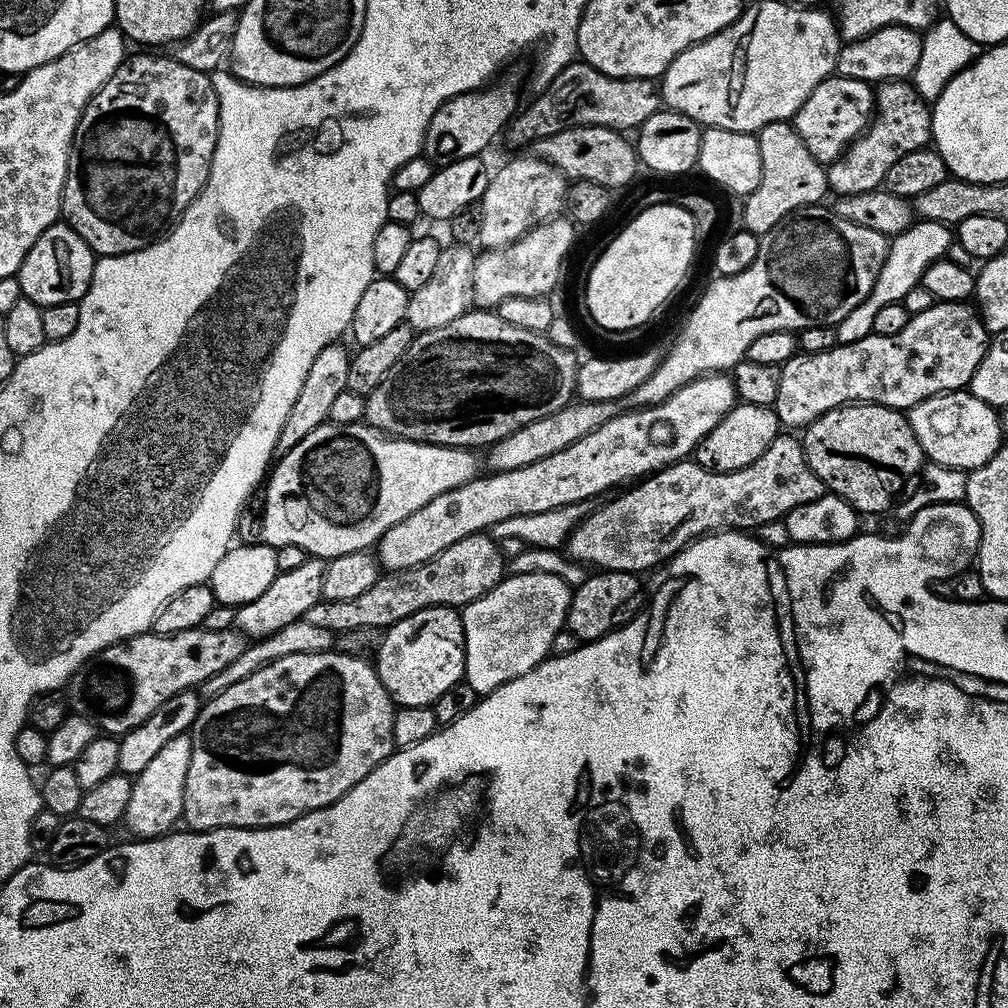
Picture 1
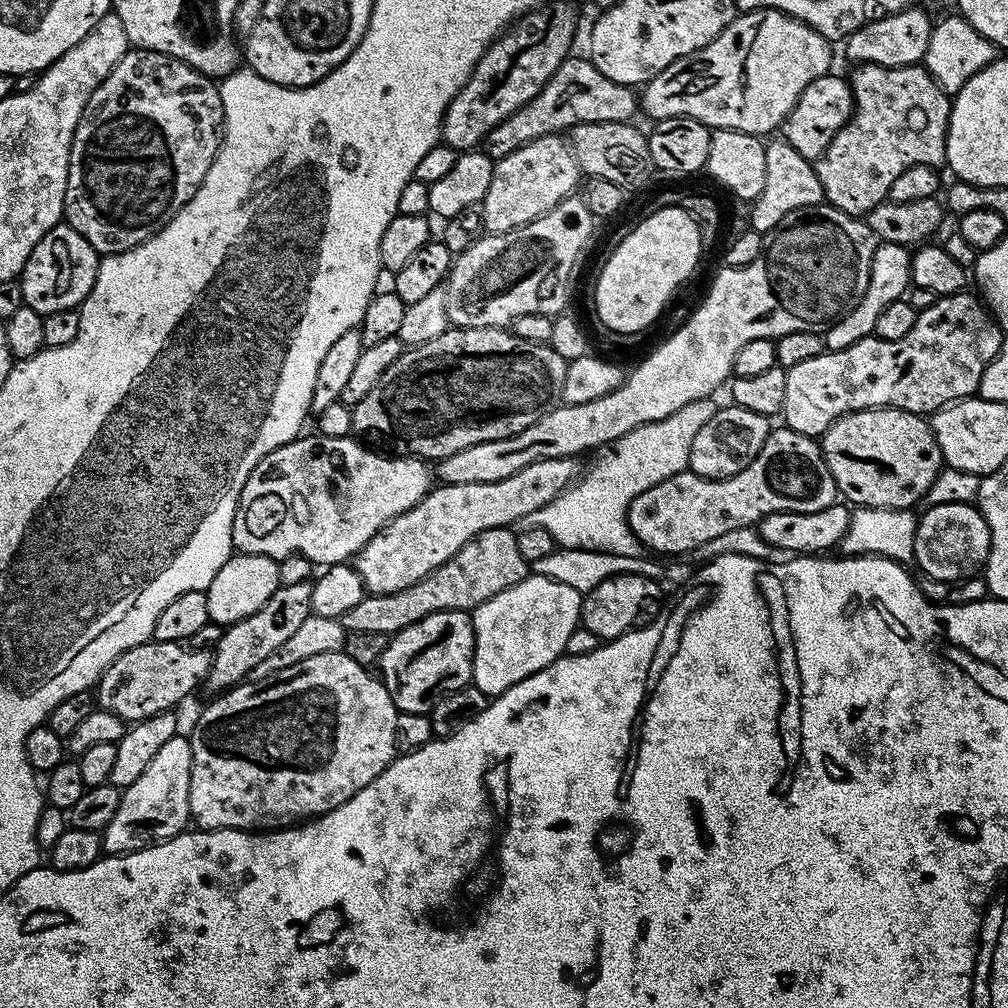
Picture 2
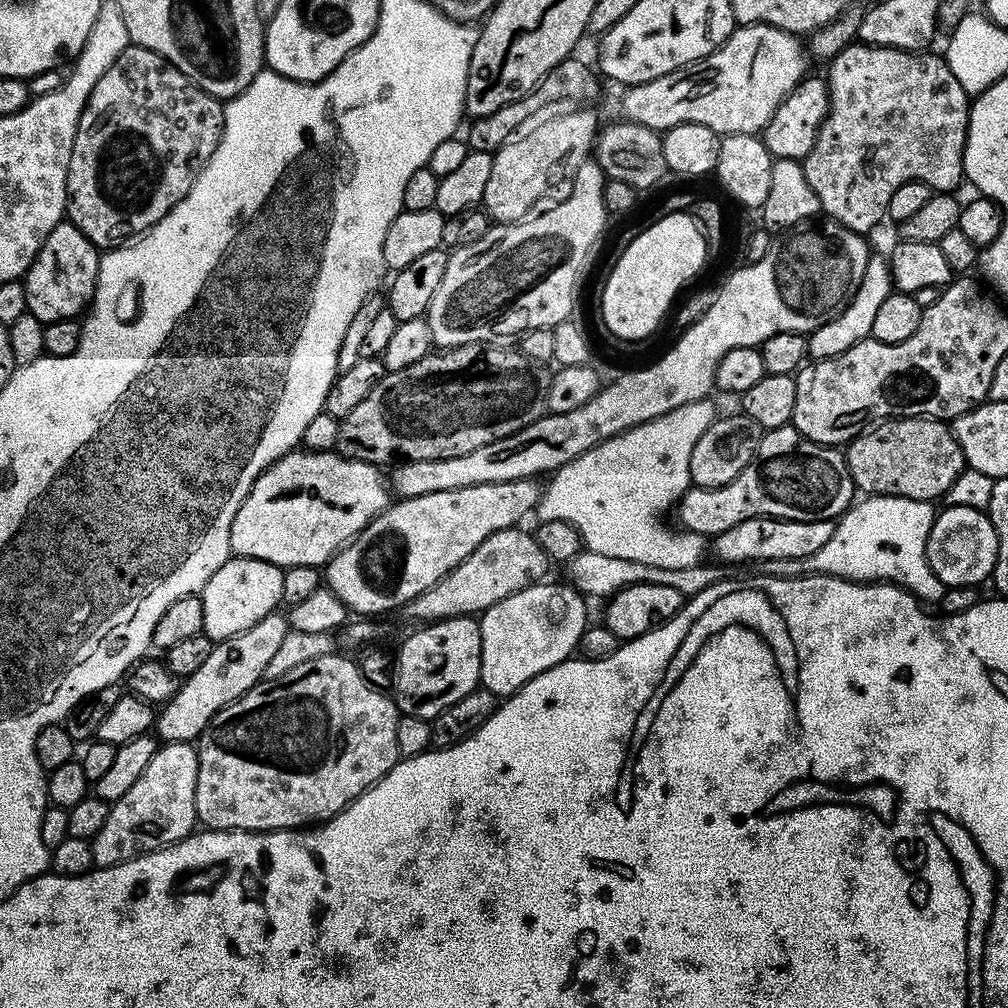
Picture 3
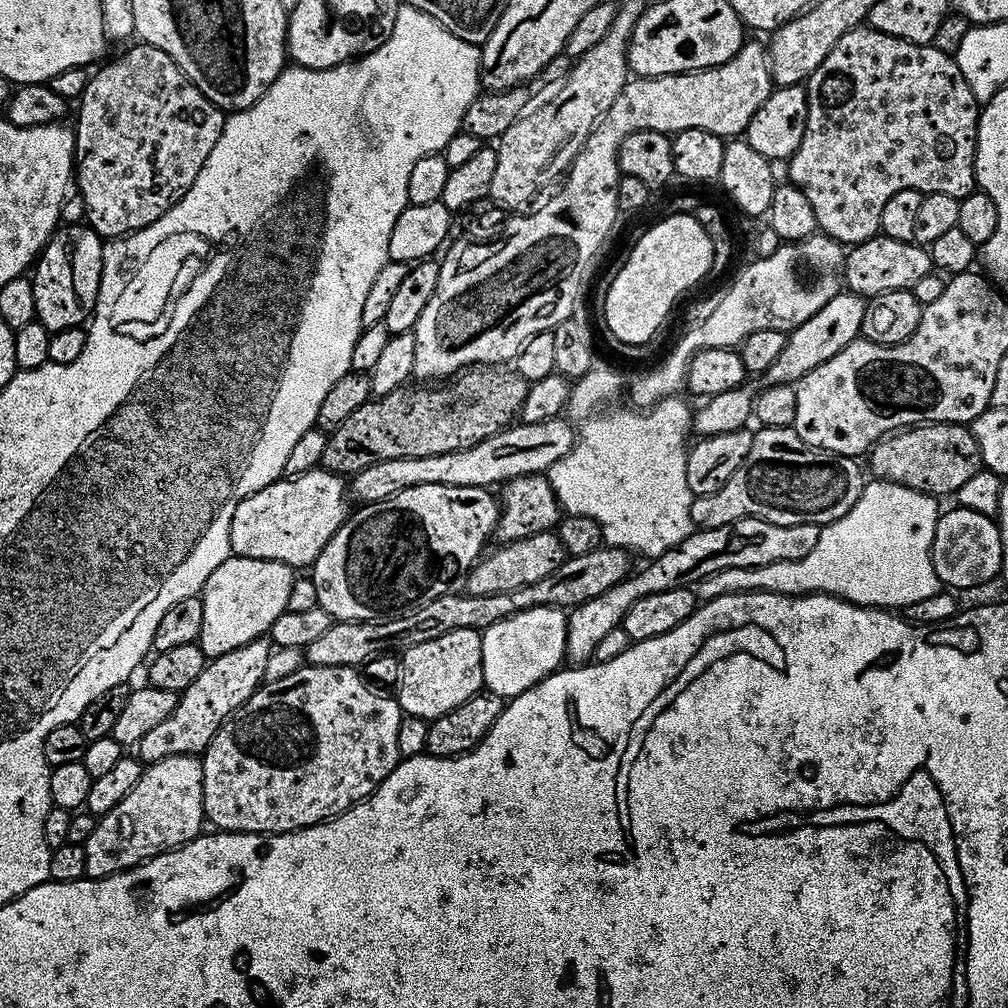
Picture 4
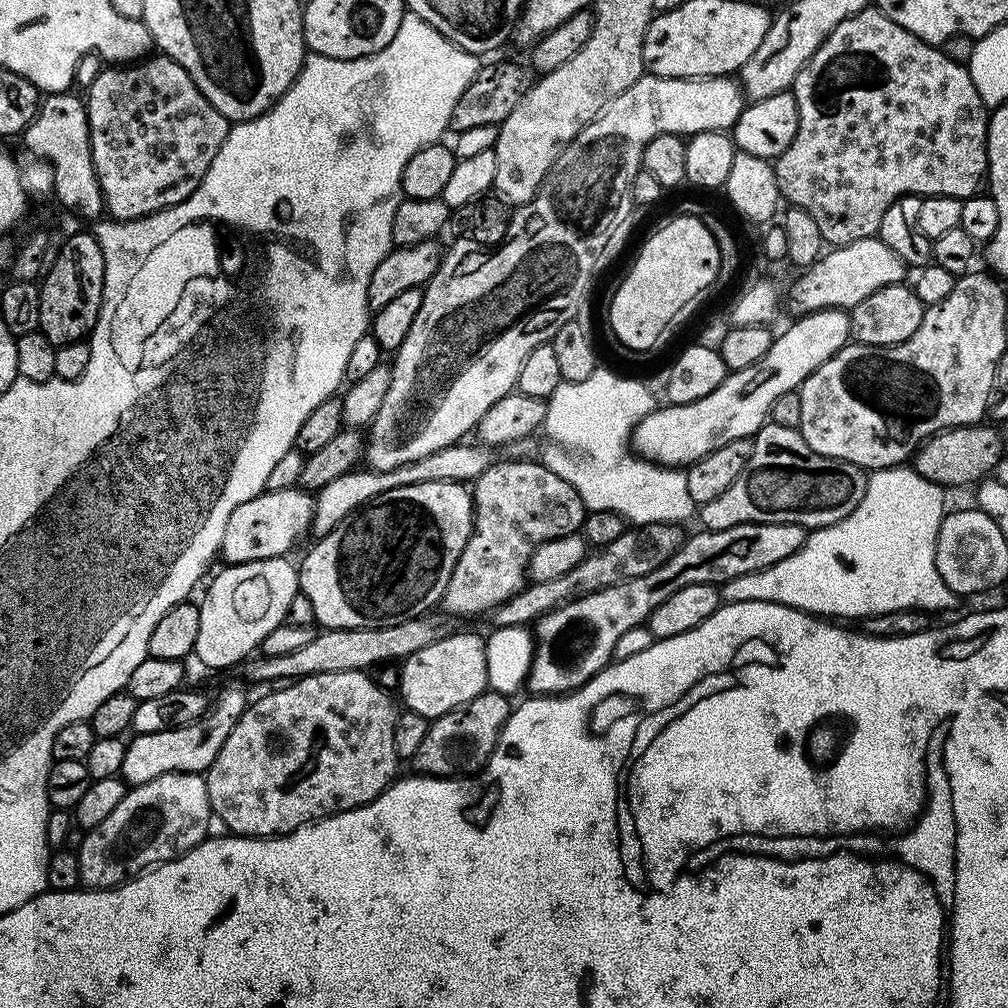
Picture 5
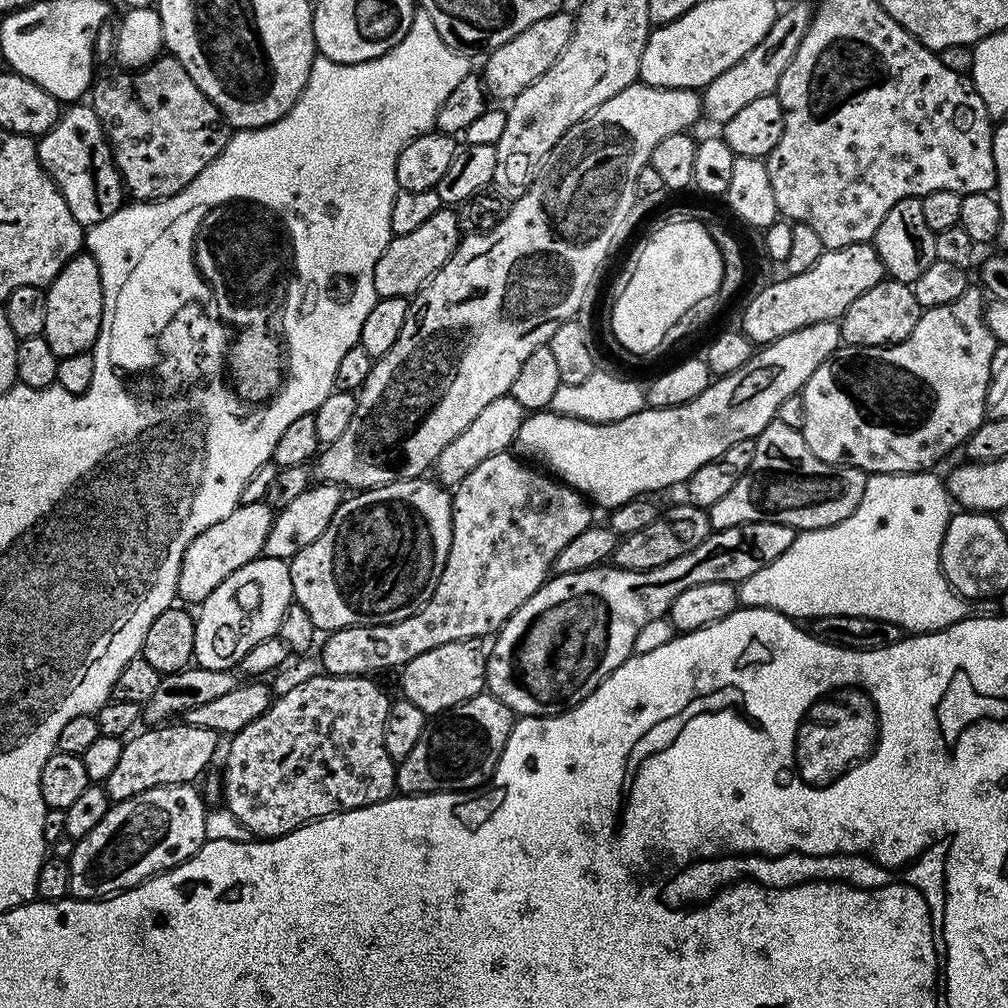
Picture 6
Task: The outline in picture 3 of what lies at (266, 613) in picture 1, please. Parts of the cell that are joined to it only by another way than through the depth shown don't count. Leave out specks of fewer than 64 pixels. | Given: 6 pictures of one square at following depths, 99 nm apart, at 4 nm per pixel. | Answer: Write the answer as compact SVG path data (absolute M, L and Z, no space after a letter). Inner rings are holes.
M277 610L266 614L262 622L254 622L250 630L242 630L242 634L234 634L230 638L213 643L204 665L194 670L194 674L183 677L175 694L157 711L155 735L165 744L191 744L199 741L200 735L204 733L206 726L212 723L218 710L242 698L246 690L265 679L264 671L270 663L270 658L281 648L285 633L285 613Z

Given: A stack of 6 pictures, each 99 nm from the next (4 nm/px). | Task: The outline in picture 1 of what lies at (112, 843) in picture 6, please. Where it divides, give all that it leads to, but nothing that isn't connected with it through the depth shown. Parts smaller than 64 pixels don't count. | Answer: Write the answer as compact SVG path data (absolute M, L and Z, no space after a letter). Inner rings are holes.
M188 732L170 738L166 746L132 780L130 802L126 805L122 819L123 826L129 828L136 838L163 836L181 823L184 814L184 791L186 790L186 770L190 770L192 738Z

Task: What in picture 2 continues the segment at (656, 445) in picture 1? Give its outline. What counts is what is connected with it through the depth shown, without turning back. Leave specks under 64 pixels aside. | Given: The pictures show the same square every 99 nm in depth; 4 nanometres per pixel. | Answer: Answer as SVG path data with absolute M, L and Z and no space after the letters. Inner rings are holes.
M570 456L562 458L546 458L534 462L530 466L526 466L522 470L518 470L514 474L510 474L510 478L502 478L498 482L482 482L481 484L446 484L441 483L439 486L433 487L419 500L410 510L403 512L398 518L394 518L378 533L374 538L370 538L370 542L366 542L366 546L354 557L354 566L358 570L358 574L362 578L365 589L369 593L381 596L382 594L394 594L398 590L406 590L406 586L414 586L414 582L418 582L422 578L426 578L426 574L430 574L438 566L442 566L442 562L446 562L450 558L454 558L454 554L458 554L458 550L462 550L462 546L466 546L466 542L470 542L478 534L482 534L482 530L494 530L495 528L507 528L515 525L522 518L526 518L526 514L534 514L538 510L542 510L542 506L546 506L554 498L558 498L558 494L562 494L567 490L569 484L573 483L578 476L578 468L576 472L577 461Z

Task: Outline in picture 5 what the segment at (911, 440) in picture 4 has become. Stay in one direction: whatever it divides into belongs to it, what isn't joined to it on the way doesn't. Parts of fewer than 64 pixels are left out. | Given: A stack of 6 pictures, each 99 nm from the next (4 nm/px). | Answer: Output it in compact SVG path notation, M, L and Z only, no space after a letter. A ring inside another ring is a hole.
M981 422L937 432L916 449L916 472L945 490L964 488L967 484L975 486L981 480L991 477L995 473L992 471L999 466L1000 459L1004 456L1004 440L1000 437L999 430L991 426L996 427L991 423Z

